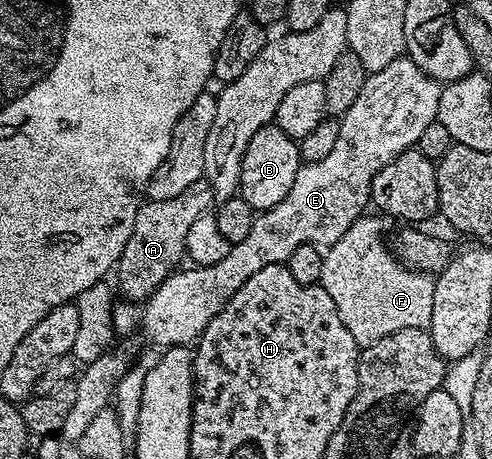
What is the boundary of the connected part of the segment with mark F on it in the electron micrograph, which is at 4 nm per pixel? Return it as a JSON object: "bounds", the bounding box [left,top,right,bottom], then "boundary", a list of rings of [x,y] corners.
{"bounds":[319,216,435,346],"boundary":[[[361,216],[346,228],[344,235],[327,247],[322,264],[319,285],[330,292],[330,300],[342,316],[342,324],[350,328],[357,346],[369,346],[390,332],[402,332],[402,328],[431,327],[434,312],[435,277],[423,270],[409,270],[397,260],[391,249],[384,247],[380,235],[379,217]]]}

